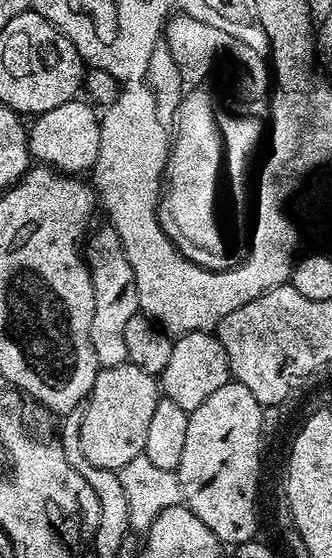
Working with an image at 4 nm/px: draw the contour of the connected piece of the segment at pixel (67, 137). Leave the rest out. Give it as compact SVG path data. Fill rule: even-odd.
M87 100L67 101L33 121L28 129L28 152L37 162L69 175L84 175L93 168L98 159L100 117Z

